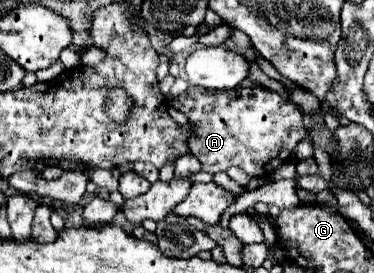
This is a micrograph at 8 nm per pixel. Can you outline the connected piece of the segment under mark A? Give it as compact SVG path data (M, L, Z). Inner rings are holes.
M249 78L233 90L189 88L172 99L171 107L183 112L195 128L189 150L201 160L203 170L211 174L239 166L255 178L267 176L283 164L291 156L295 144L307 136L301 112L277 92Z

